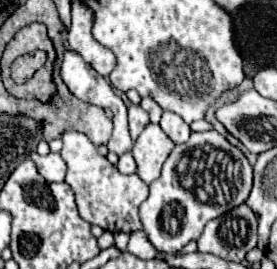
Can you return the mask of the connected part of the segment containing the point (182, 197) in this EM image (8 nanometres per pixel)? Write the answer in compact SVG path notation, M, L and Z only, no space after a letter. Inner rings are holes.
M210 130L210 132L192 132L192 136L190 136L190 140L186 144L180 144L180 146L176 146L172 150L172 154L168 156L168 160L164 162L164 168L162 168L160 178L150 184L150 196L148 196L148 200L144 200L142 206L140 206L140 220L142 220L142 226L144 226L144 232L146 232L148 240L160 252L176 252L182 246L186 246L190 240L196 240L202 234L204 224L208 220L218 218L224 212L228 212L232 208L238 208L240 204L246 202L246 198L250 194L250 188L252 188L252 174L254 174L254 170L252 170L248 158L242 154L242 150L238 150L236 146L232 146L222 134L218 134L216 130ZM202 144L210 144L214 148L226 150L226 152L232 154L234 160L238 160L242 164L242 170L240 170L242 186L238 188L238 194L226 206L220 206L220 204L204 204L204 202L198 200L196 194L190 194L190 190L180 184L178 170L176 170L178 168L178 162L182 160L182 156L186 156L188 150L192 150L196 146L202 146Z

